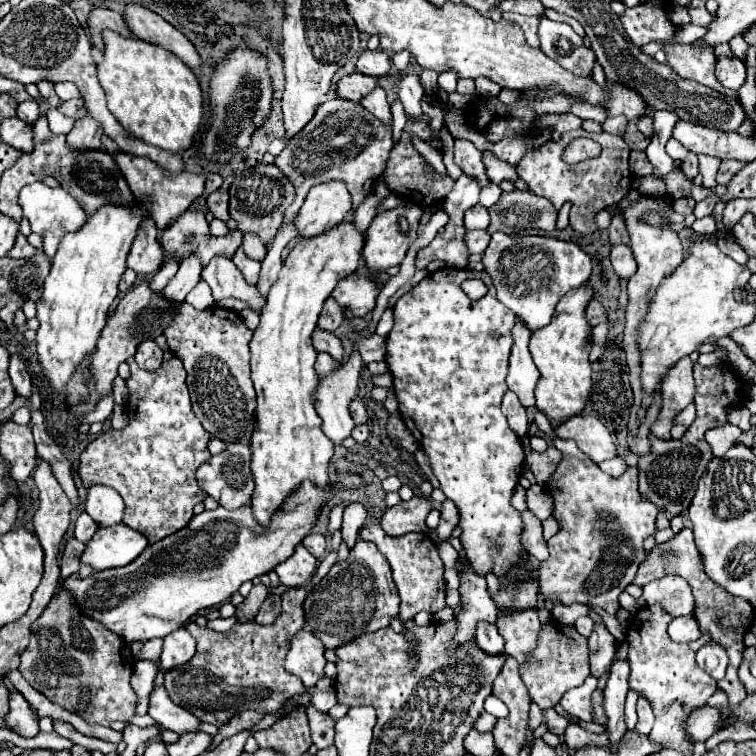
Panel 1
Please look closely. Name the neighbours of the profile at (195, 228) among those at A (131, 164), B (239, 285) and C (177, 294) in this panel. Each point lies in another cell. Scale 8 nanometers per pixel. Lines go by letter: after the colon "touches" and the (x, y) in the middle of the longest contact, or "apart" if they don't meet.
A: touches (175, 219)
B: touches (218, 255)
C: touches (196, 256)

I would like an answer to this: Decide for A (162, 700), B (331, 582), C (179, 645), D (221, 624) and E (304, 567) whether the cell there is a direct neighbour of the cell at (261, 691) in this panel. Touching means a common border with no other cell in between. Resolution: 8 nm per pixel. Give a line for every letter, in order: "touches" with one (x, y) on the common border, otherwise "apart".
A: touches (180, 705)
B: touches (303, 608)
C: touches (181, 664)
D: touches (222, 631)
E: touches (294, 587)

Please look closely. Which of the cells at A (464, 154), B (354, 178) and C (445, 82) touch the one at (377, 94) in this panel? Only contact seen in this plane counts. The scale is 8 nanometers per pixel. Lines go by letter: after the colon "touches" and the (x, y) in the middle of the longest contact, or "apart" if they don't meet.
A: apart
B: touches (374, 115)
C: apart

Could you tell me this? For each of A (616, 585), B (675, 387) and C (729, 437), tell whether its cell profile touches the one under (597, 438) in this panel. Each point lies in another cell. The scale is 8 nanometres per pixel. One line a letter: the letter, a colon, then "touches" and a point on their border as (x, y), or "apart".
A: touches (578, 447)
B: apart
C: apart

